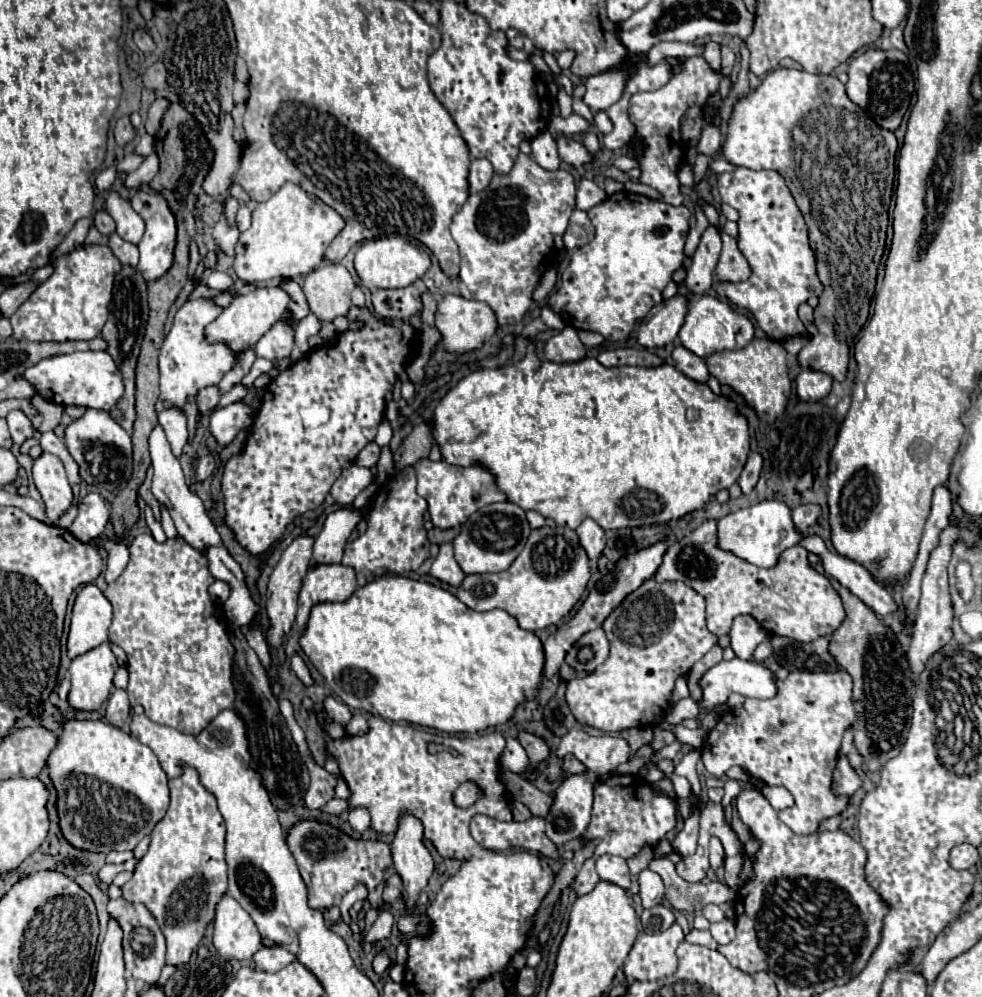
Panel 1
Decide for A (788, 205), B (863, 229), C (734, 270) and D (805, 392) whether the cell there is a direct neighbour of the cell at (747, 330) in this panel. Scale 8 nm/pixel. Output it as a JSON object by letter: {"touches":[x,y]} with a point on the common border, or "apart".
{"A":{"touches":[738,309]},"B":"apart","C":"apart","D":"apart"}

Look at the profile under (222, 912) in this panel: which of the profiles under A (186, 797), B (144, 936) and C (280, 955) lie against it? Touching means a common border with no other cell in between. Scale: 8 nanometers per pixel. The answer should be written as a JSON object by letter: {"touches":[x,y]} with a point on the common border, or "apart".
{"A":{"touches":[214,909]},"B":"apart","C":{"touches":[254,952]}}

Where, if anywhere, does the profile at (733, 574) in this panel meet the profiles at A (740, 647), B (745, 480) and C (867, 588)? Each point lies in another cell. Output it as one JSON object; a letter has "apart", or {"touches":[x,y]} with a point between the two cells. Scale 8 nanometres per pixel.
{"A":{"touches":[752,617]},"B":"apart","C":{"touches":[803,547]}}

